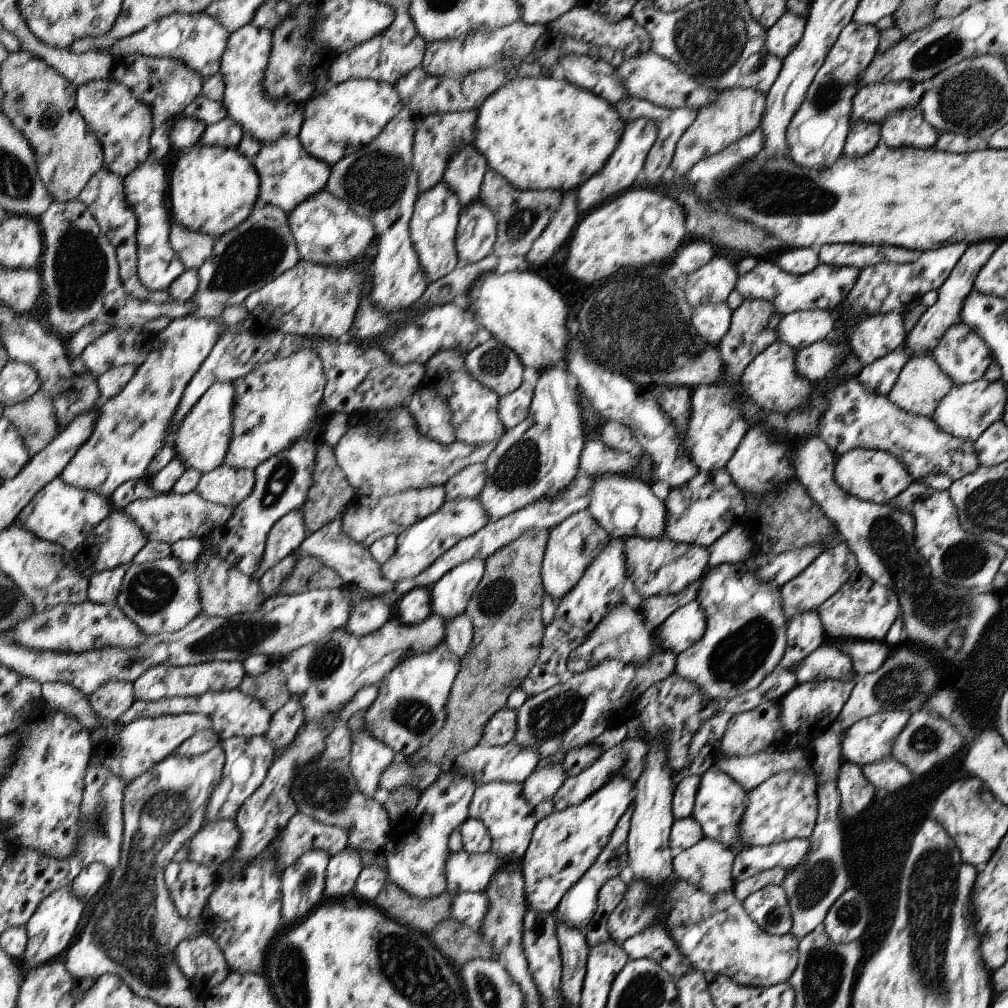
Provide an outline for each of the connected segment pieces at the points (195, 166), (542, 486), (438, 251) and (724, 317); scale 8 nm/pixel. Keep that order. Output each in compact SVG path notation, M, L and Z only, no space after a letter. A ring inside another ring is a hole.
M196 144L180 155L171 181L170 202L175 222L216 239L250 218L261 192L261 177L253 159L237 149L212 145Z
M566 364L554 365L550 369L538 371L539 377L534 389L534 398L526 417L518 426L506 431L500 438L498 446L490 453L484 463L488 478L478 498L489 514L489 519L497 521L514 511L520 510L539 499L553 499L574 482L578 474L582 449L585 446L583 407L579 399L580 390L570 388L566 380Z
M444 182L421 194L415 202L413 215L409 220L410 240L429 284L446 277L458 264L455 236L461 211L462 206L458 202L458 197Z
M727 302L700 305L693 310L691 323L704 343L718 345L732 324L732 315Z

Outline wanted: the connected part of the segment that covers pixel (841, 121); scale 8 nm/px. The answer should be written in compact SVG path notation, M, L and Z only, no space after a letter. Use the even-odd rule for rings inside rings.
M853 20L840 32L786 131L788 156L797 165L807 169L824 170L843 155L852 123L852 99L858 92L857 76L877 54L880 33L876 25L858 24Z

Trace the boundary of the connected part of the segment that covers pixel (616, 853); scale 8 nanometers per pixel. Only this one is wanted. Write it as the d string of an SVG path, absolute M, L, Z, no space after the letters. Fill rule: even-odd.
M634 786L631 790L631 801L628 805L628 810L625 810L620 820L618 820L618 824L616 824L610 835L608 844L602 849L594 864L582 875L582 878L574 886L571 886L566 891L566 894L562 895L559 905L555 908L555 916L558 921L566 926L584 932L585 928L590 924L590 920L596 914L598 891L607 880L619 875L622 869L628 865L627 838L631 827L631 816L635 809L636 796L637 788Z

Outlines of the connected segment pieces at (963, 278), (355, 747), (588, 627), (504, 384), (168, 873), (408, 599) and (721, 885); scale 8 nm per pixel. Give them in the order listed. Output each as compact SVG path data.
M982 241L974 245L969 245L962 258L958 260L957 265L952 269L950 276L946 278L944 284L937 290L937 301L921 314L921 317L915 322L912 330L907 332L903 348L909 353L909 358L931 356L932 351L938 346L943 334L953 325L961 321L962 307L969 293L974 288L976 275L981 266L991 257L991 254L997 250L998 241Z
M364 710L358 711L346 722L352 739L348 758L358 788L367 796L367 800L370 800L382 798L379 780L396 754L387 744L371 735L365 727L364 716Z
M610 539L607 547L590 563L578 584L557 604L554 620L544 629L541 651L534 668L522 684L526 695L534 696L558 685L567 670L570 653L576 650L598 626L598 623L625 599L622 587L627 578L624 539Z
M494 337L468 351L465 365L478 382L491 388L499 397L514 392L523 381L525 366L518 355Z
M170 861L165 870L165 883L182 918L201 917L210 895L218 886L218 878L210 867L194 861Z
M424 587L409 590L393 608L396 618L407 625L422 624L432 614L429 591Z
M703 838L693 847L675 853L674 872L678 879L698 884L704 892L715 895L735 886L732 876L735 855L724 845Z

